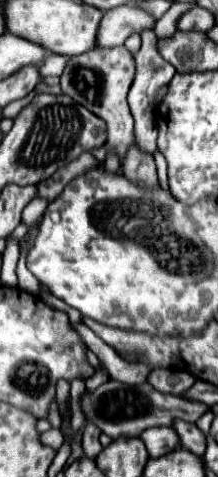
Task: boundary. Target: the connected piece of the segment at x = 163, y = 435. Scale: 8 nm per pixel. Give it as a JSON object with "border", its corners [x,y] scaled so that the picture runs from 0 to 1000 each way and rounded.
{"border":[[[720,895],[720,899],[674,899],[647,908],[647,925],[665,929],[683,958],[720,962],[803,937],[821,937],[821,916],[784,895]]]}

